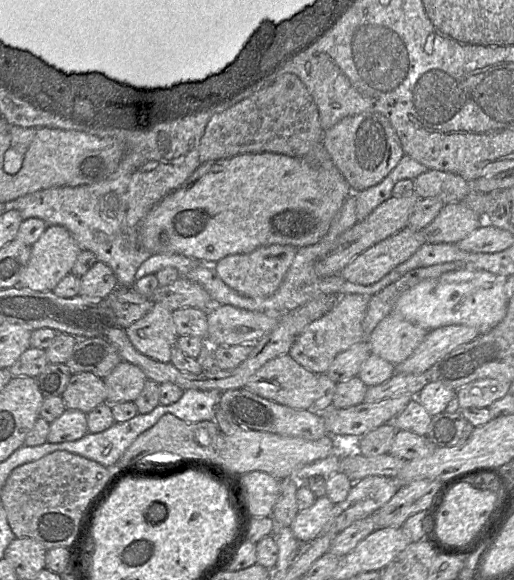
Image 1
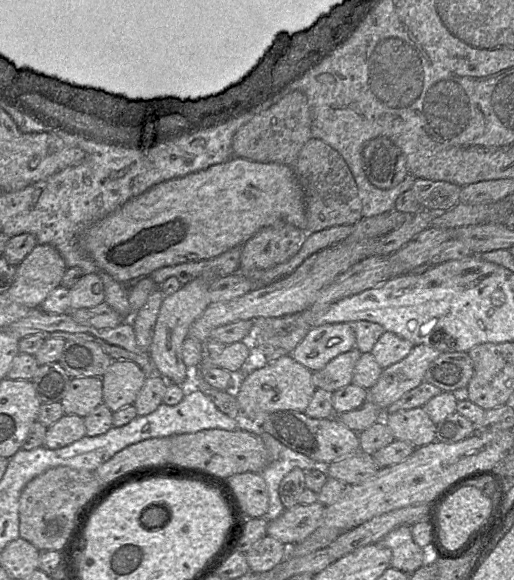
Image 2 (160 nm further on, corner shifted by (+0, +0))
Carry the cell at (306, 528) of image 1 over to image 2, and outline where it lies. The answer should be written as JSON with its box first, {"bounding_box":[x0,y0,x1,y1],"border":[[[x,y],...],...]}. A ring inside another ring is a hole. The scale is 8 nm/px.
{"bounding_box":[267,501,325,546],"border":[[[317,501],[284,510],[279,517],[268,523],[267,535],[285,546],[294,546],[304,541],[320,526],[324,508],[325,505]]]}

